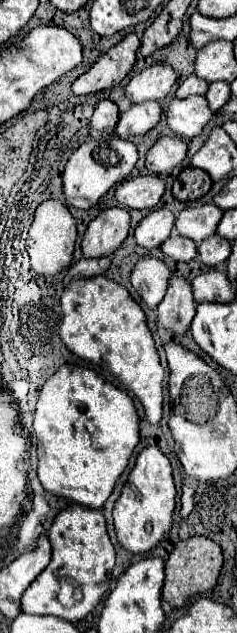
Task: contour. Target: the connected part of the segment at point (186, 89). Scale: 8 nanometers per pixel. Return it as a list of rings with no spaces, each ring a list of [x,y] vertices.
[[[190,74],[190,76],[178,86],[176,96],[178,96],[178,98],[188,98],[190,94],[206,94],[206,90],[208,90],[208,82],[196,78],[196,74]]]

